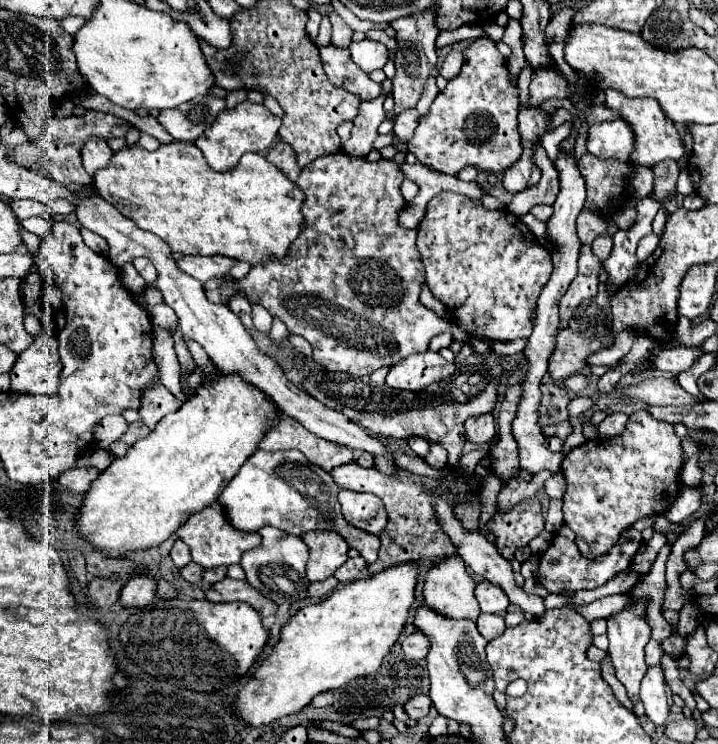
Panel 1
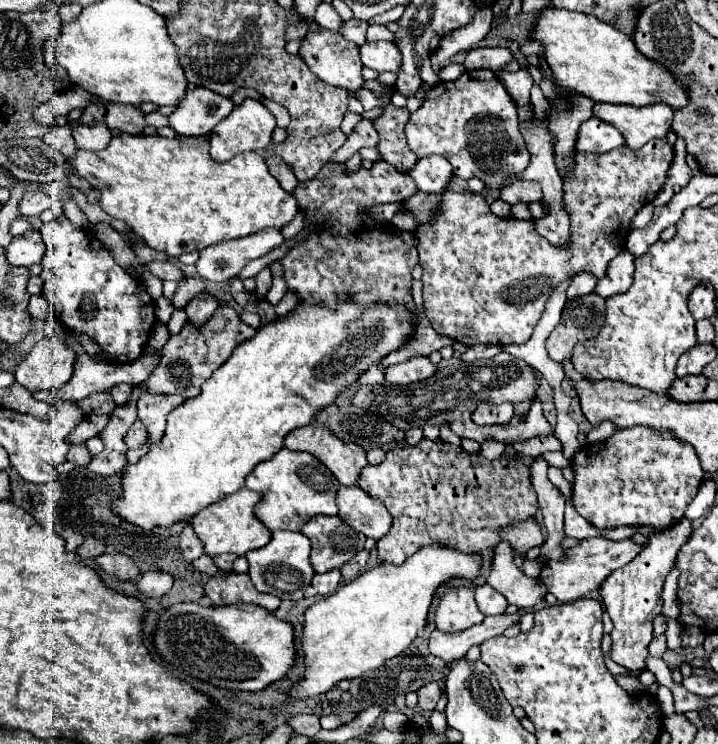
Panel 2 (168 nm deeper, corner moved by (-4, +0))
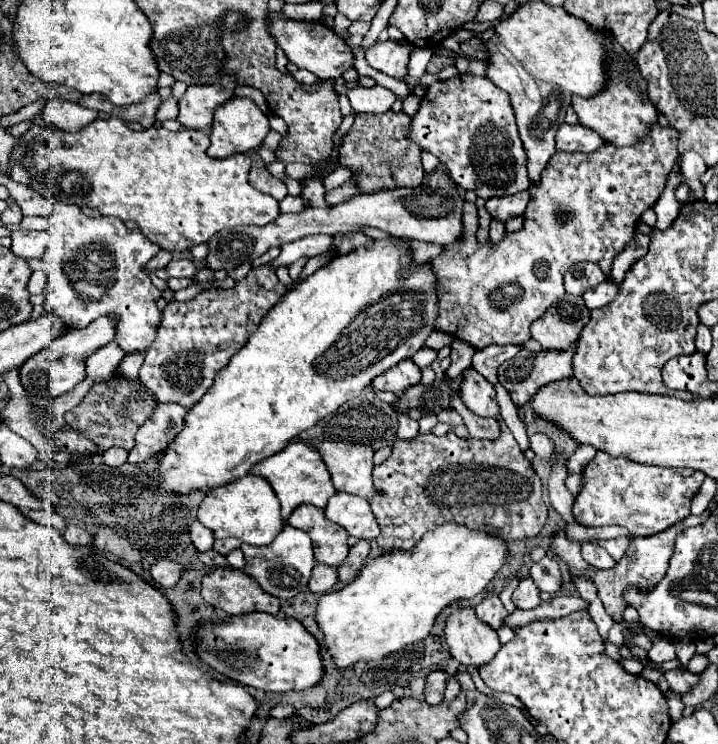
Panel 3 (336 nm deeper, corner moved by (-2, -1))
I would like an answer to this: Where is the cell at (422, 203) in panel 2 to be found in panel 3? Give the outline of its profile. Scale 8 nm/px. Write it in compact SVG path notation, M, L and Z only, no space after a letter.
M443 169L431 171L421 187L413 191L377 191L377 195L355 195L343 203L313 209L305 207L301 213L281 213L277 221L267 223L263 227L235 227L235 229L221 229L213 239L209 239L209 255L207 265L213 271L225 269L231 271L245 261L253 261L261 257L271 247L281 247L289 241L307 237L307 235L345 235L357 233L363 227L377 227L393 237L417 239L425 243L439 243L451 245L463 237L463 199L459 187L449 179Z

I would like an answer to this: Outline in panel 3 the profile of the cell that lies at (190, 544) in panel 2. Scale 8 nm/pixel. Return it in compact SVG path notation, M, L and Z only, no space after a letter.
M193 521L191 525L191 541L195 543L197 551L209 551L213 547L213 531L209 531L205 525L201 525L199 521Z

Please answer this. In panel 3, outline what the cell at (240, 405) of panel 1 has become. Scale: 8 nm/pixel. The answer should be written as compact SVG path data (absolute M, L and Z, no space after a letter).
M403 239L369 241L351 253L333 257L305 281L289 287L283 299L265 315L261 327L249 337L247 345L219 371L209 393L187 411L181 435L161 455L163 489L187 495L195 489L207 491L247 475L257 461L275 455L301 431L357 397L377 375L413 357L435 331L437 303L433 269L429 263L417 265L409 243Z

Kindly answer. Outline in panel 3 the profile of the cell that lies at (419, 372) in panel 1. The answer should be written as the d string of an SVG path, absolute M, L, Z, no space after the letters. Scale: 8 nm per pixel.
M405 359L395 367L391 367L389 371L385 371L383 375L379 375L377 379L373 379L371 385L379 391L393 391L395 395L403 395L407 387L417 385L419 381L421 381L421 369L411 359Z

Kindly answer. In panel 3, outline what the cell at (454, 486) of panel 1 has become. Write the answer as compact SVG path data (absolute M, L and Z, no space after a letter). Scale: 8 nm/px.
M497 415L497 421L501 433L495 441L471 437L461 439L449 431L443 437L419 433L413 439L397 439L393 443L391 457L373 469L373 483L379 489L379 495L369 501L373 515L381 527L377 543L383 551L411 549L429 529L435 529L447 521L463 523L471 529L491 527L491 533L499 535L505 541L529 539L541 533L547 521L547 505L541 497L541 479L535 473L531 461L521 453L501 415Z

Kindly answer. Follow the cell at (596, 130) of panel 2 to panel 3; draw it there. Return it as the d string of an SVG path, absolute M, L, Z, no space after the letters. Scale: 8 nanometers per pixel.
M563 123L557 131L557 137L555 137L557 151L583 151L583 153L589 153L589 151L595 151L601 143L605 143L605 141L601 141L601 137L595 131L589 131L589 129L581 127L579 123L577 125Z

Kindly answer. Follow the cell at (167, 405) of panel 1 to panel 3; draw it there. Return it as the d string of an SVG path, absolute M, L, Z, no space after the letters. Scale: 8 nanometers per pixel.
M161 403L153 415L139 427L135 447L129 451L128 461L133 464L149 461L167 449L185 425L185 407L175 403Z

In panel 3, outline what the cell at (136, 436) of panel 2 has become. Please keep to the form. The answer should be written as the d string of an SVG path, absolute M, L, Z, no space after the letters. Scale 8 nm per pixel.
M117 369L109 379L91 385L83 403L65 413L65 423L89 435L101 449L125 447L127 451L131 451L135 447L137 429L149 419L149 415L157 405L153 397L139 397L139 395L153 395L153 393L147 387L143 387L139 379L127 379Z

